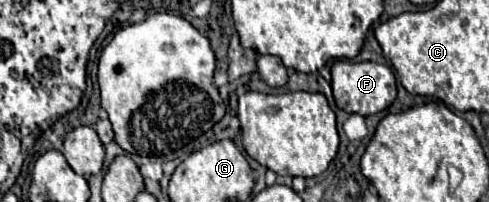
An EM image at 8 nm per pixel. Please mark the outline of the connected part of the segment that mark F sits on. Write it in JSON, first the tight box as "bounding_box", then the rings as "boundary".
{"bounding_box":[331,61,395,115],"boundary":[[[335,61],[331,67],[331,87],[333,87],[333,97],[339,109],[347,113],[357,113],[357,115],[375,115],[389,107],[395,97],[395,75],[389,65],[383,63],[373,63],[373,61]]]}

